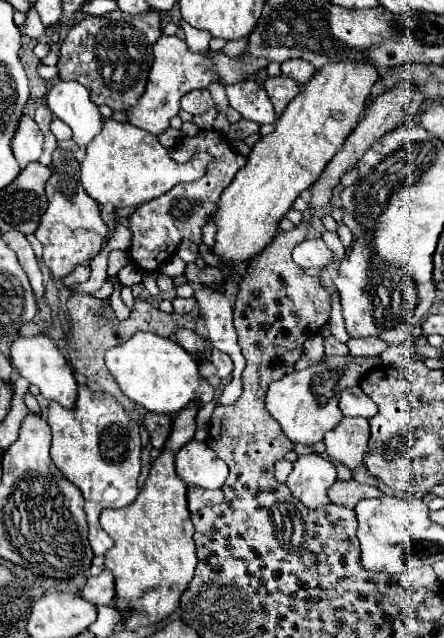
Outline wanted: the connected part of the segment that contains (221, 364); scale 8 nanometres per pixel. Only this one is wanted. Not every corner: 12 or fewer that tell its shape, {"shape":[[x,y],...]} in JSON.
{"shape":[[212,350],[210,362],[216,366],[220,378],[230,378],[230,356]]}

